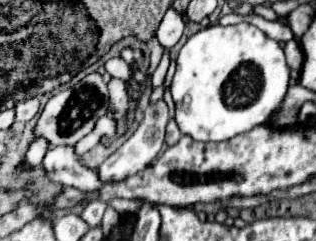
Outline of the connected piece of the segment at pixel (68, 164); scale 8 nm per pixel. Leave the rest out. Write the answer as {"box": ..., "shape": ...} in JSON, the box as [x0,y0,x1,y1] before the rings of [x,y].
{"box":[41,147,103,191],"shape":[[[55,147],[53,151],[47,151],[41,167],[51,183],[69,185],[81,191],[95,191],[97,187],[103,187],[97,173],[79,163],[73,147]]]}

